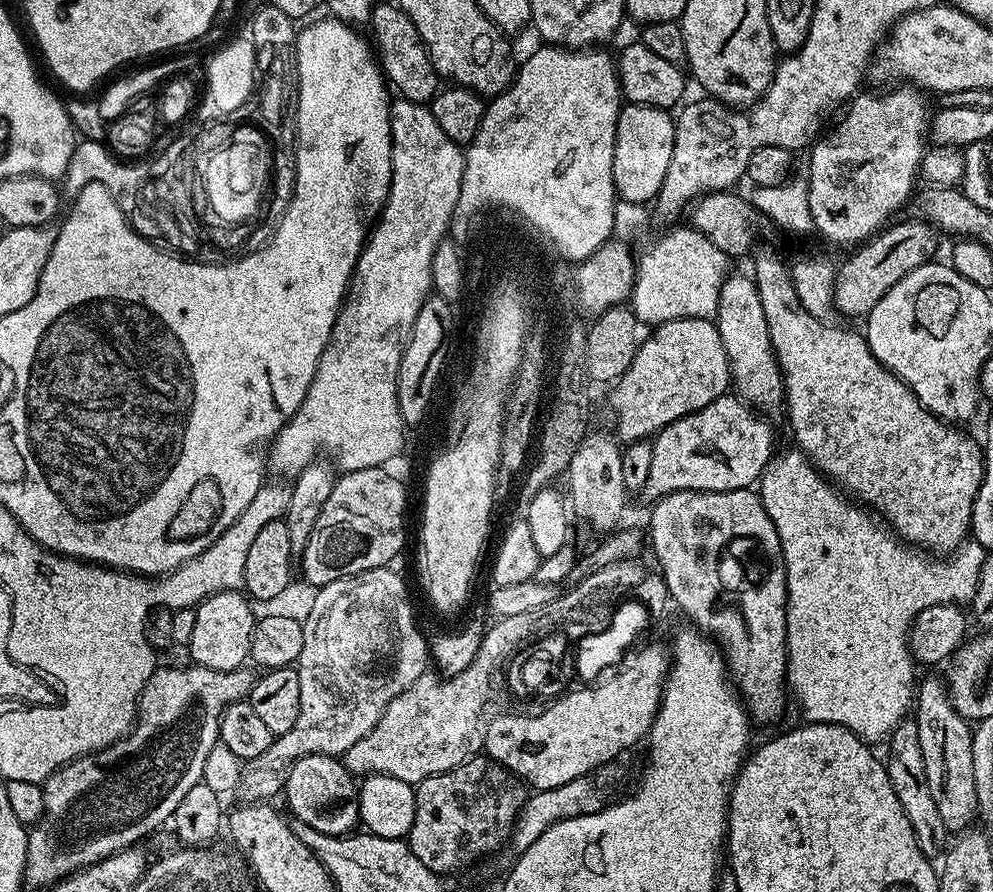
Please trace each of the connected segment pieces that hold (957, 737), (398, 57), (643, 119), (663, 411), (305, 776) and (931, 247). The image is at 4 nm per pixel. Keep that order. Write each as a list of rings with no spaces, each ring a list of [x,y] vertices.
[[[928,676],[925,680],[923,677],[919,681],[914,692],[914,719],[934,806],[938,806],[938,814],[942,814],[942,822],[949,833],[963,833],[969,827],[967,824],[977,815],[971,750],[973,725],[964,720],[958,710],[954,710],[948,697],[947,683],[936,676]]]
[[[377,3],[376,7],[372,9],[371,28],[373,36],[371,39],[374,41],[374,48],[378,53],[378,63],[387,83],[395,91],[397,88],[400,91],[397,93],[410,102],[428,104],[433,100],[441,87],[441,77],[436,75],[434,66],[430,62],[430,54],[414,26],[414,22],[410,22],[408,15],[400,9],[399,3]]]
[[[629,103],[621,107],[614,138],[614,186],[623,203],[647,205],[655,201],[670,170],[675,129],[673,113],[667,108]]]
[[[711,319],[671,320],[665,324],[655,325],[649,332],[652,333],[649,336],[647,333],[640,347],[636,349],[634,362],[628,367],[626,374],[622,374],[620,379],[611,385],[612,393],[608,396],[612,416],[616,419],[617,433],[615,432],[615,435],[624,442],[648,440],[655,437],[657,432],[670,426],[670,422],[686,414],[694,414],[702,410],[702,406],[710,406],[710,402],[725,395],[730,388],[730,365],[726,358],[726,350],[722,346],[722,338]]]
[[[310,754],[295,760],[288,771],[282,796],[288,799],[287,811],[295,819],[306,822],[306,826],[314,826],[314,830],[322,830],[322,834],[347,836],[360,824],[357,781],[335,756]]]
[[[919,218],[911,219],[893,228],[885,227],[871,240],[859,245],[855,249],[856,256],[835,269],[836,284],[832,288],[832,302],[837,313],[867,317],[890,290],[890,286],[894,286],[894,282],[902,282],[910,270],[918,270],[918,266],[929,263],[935,257],[932,255],[936,252],[937,229]]]

